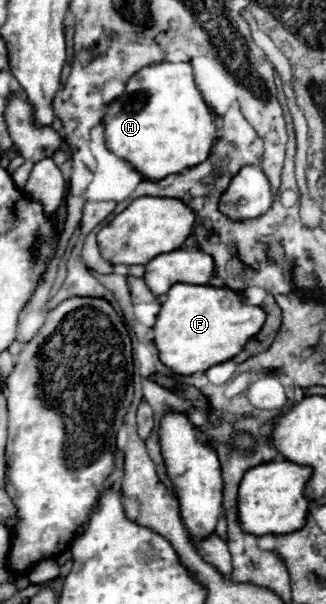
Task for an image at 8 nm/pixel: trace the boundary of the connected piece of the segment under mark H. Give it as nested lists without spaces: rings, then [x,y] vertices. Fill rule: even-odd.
[[[161,62],[141,68],[129,78],[125,94],[107,104],[103,116],[105,146],[125,162],[129,162],[145,180],[161,180],[167,174],[179,174],[185,168],[201,164],[215,144],[215,112],[203,102],[203,96],[193,80],[193,68],[189,62]]]

